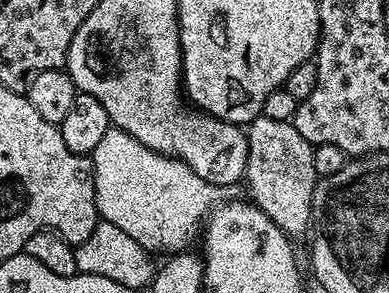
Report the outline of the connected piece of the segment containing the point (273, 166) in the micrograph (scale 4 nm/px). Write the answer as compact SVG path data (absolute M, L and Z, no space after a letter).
M259 115L246 129L248 159L244 183L250 186L249 198L284 234L305 236L311 230L312 193L320 176L313 164L313 144L304 140L292 121L277 121Z

